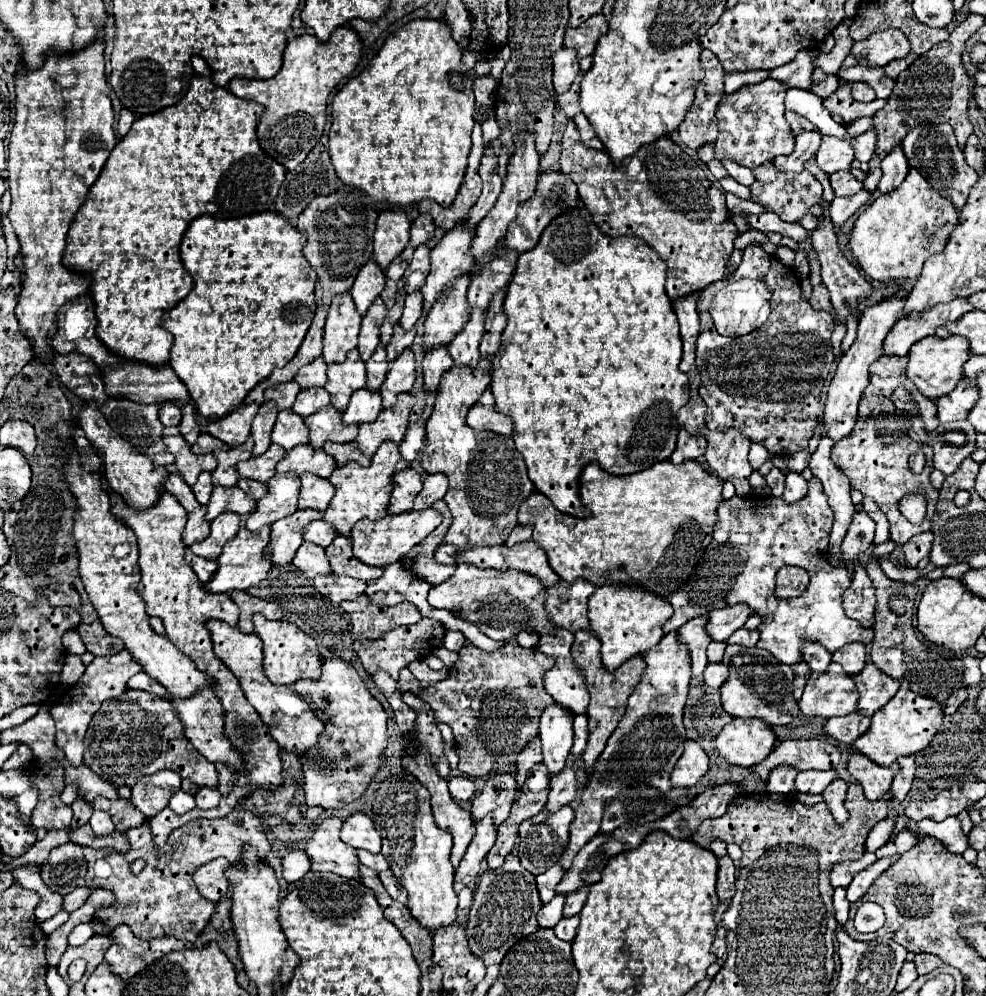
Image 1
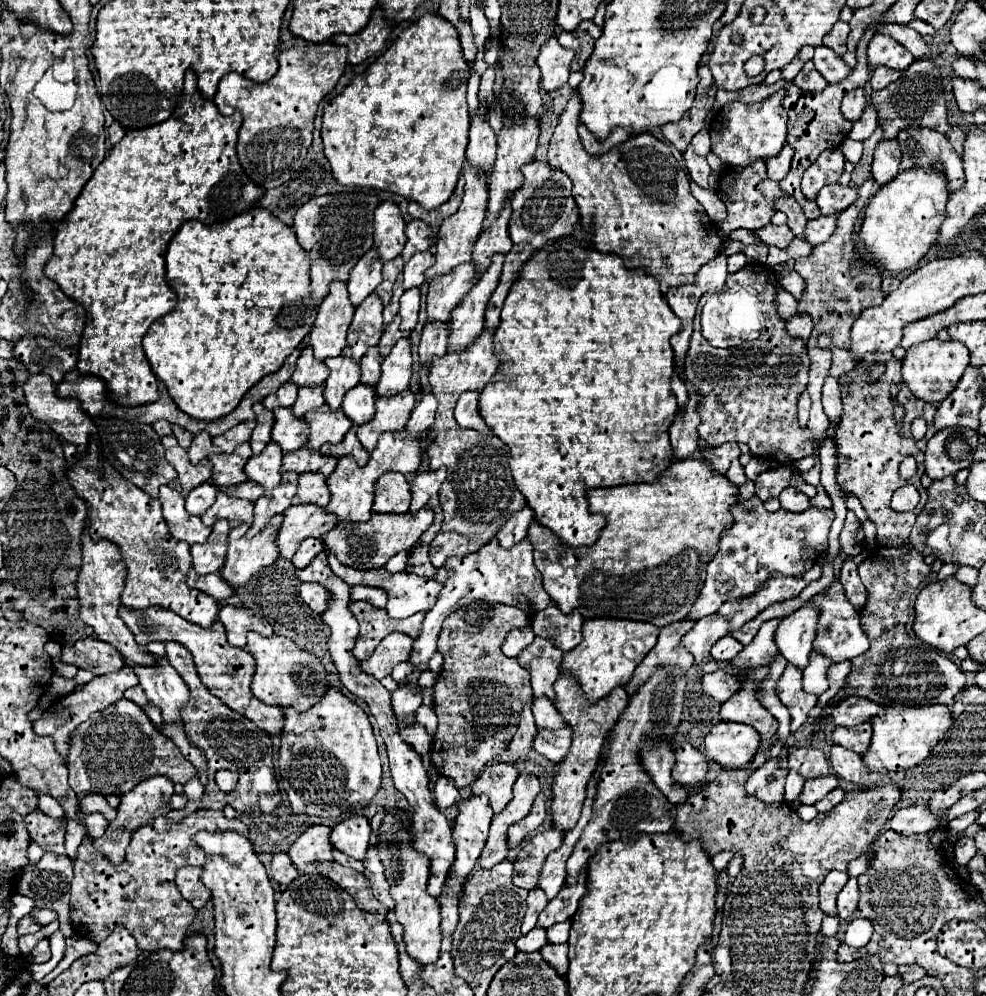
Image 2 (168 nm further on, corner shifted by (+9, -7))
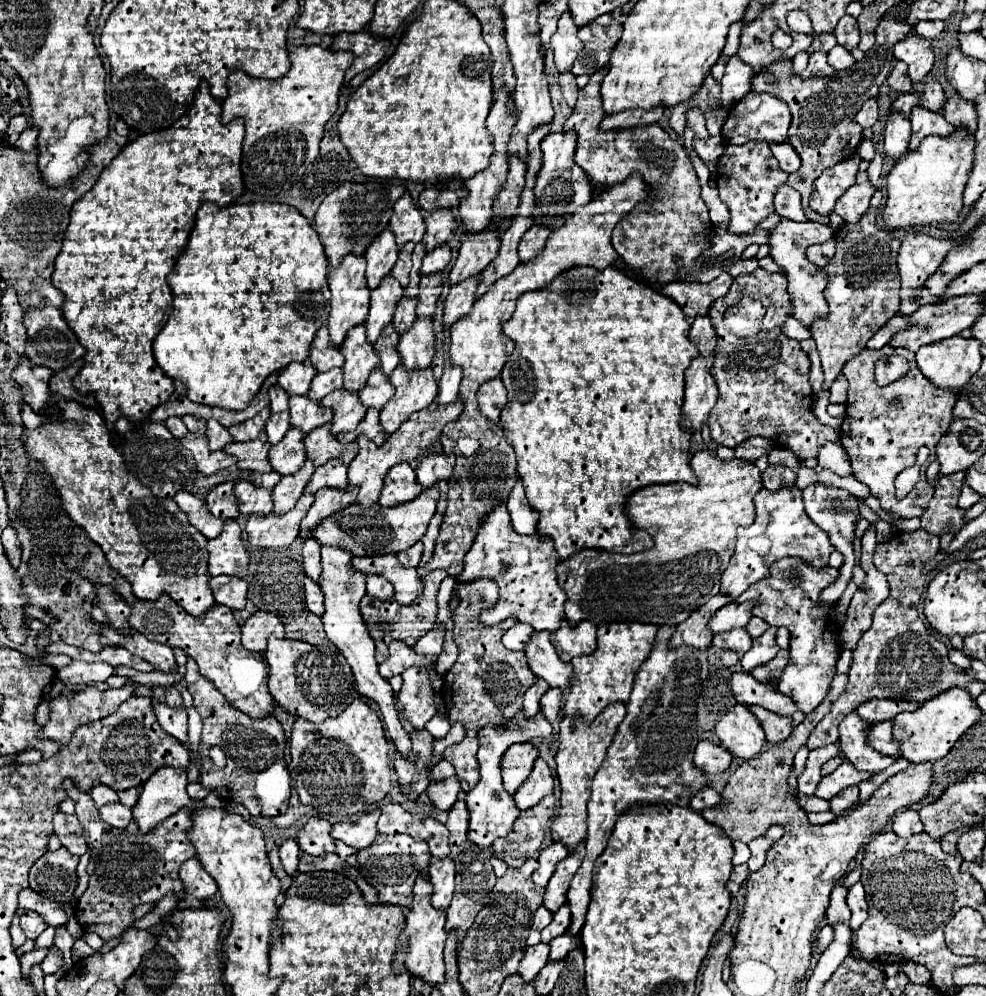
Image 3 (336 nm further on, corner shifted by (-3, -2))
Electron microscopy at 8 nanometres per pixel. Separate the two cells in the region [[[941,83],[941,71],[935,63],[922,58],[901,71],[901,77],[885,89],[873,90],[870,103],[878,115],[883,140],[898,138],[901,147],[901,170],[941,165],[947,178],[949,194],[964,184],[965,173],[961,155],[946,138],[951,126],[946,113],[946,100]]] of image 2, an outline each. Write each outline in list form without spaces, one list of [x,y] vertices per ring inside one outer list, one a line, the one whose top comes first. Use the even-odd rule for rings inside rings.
[[[922,58],[901,71],[901,77],[885,89],[873,90],[870,103],[878,115],[878,124],[883,130],[883,140],[897,138],[900,131],[909,127],[928,127],[939,133],[947,134],[951,126],[946,113],[946,100],[941,83],[941,71],[935,63]]]
[[[909,127],[897,135],[901,147],[901,170],[941,165],[947,178],[949,194],[964,184],[965,173],[961,155],[946,138],[946,134],[928,127]]]

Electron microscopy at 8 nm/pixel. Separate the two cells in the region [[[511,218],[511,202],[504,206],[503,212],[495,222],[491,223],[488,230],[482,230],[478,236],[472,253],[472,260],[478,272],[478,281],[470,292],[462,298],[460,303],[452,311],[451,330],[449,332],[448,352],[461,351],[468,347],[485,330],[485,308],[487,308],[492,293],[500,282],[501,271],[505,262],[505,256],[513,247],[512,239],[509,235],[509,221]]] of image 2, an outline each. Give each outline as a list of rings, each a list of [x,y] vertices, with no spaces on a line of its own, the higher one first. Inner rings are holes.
[[[511,202],[504,206],[503,212],[495,222],[491,223],[488,230],[482,230],[478,236],[472,253],[472,260],[478,274],[491,266],[491,261],[496,254],[507,255],[513,247],[509,235],[509,221],[511,218]]]
[[[496,254],[491,266],[478,274],[478,281],[452,311],[448,352],[461,351],[468,347],[485,330],[485,308],[500,282],[505,255]]]

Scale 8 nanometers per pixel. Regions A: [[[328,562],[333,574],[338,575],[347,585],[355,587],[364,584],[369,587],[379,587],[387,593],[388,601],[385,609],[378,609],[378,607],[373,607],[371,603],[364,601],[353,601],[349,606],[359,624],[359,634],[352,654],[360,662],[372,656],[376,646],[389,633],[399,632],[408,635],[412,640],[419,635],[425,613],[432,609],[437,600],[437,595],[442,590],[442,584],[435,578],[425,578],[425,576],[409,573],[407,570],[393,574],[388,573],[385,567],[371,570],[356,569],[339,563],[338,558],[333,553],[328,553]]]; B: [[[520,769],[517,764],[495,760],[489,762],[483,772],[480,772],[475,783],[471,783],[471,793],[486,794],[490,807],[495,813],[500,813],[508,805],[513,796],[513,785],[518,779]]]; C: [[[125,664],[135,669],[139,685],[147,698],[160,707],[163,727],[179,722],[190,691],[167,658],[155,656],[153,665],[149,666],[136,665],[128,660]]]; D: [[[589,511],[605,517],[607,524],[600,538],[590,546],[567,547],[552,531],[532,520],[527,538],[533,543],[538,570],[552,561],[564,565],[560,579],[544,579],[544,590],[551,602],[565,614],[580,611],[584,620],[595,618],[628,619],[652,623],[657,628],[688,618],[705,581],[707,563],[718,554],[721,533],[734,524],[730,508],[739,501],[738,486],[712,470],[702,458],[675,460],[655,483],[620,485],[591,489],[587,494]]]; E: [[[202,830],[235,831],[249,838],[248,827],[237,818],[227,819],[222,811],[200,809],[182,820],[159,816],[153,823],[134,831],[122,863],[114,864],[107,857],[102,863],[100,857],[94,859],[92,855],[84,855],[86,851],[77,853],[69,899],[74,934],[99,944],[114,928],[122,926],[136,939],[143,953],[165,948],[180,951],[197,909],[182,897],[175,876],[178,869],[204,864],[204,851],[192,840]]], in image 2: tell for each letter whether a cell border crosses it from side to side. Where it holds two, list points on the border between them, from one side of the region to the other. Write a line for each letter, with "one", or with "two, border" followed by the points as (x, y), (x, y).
A: two, border (386, 609), (386, 612), (392, 618), (403, 618), (419, 611), (424, 613)
B: one
C: one
D: one
E: one

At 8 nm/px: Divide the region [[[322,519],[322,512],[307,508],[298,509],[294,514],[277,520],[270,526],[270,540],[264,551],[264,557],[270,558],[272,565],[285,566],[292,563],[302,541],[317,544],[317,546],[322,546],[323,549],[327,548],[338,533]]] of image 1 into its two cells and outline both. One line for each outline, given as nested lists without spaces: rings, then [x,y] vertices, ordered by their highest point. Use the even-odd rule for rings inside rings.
[[[298,509],[270,526],[270,540],[264,557],[270,558],[272,565],[285,566],[292,563],[302,543],[302,533],[313,520],[323,519],[322,512],[312,509]]]
[[[322,519],[313,520],[312,523],[307,525],[302,533],[302,541],[307,541],[317,546],[322,546],[323,549],[327,548],[333,539],[338,535],[330,524]]]

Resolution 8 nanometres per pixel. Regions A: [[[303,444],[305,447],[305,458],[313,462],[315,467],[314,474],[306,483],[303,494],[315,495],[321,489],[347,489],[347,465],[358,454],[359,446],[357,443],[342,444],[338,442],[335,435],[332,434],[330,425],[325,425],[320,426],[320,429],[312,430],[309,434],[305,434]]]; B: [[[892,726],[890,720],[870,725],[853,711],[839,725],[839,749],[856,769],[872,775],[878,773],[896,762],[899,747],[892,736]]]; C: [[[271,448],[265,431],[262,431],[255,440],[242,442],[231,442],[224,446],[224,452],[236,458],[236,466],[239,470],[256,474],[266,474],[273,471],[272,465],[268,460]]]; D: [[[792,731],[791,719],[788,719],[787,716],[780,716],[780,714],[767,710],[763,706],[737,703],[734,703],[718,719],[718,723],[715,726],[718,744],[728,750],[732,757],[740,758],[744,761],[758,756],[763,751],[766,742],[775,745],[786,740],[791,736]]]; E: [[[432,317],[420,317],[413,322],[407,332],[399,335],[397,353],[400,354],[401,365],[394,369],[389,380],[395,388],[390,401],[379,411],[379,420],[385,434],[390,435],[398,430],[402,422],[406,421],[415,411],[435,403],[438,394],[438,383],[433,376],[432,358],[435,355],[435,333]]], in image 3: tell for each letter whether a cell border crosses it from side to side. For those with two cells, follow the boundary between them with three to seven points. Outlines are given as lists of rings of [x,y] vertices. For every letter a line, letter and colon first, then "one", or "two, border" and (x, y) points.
A: two, border (346, 465), (340, 459), (333, 458), (315, 467)
B: two, border (870, 725), (864, 731), (864, 740), (883, 754), (895, 757)
C: one
D: two, border (748, 705), (747, 708), (759, 723), (767, 741)
E: two, border (400, 366), (406, 371), (429, 368)

